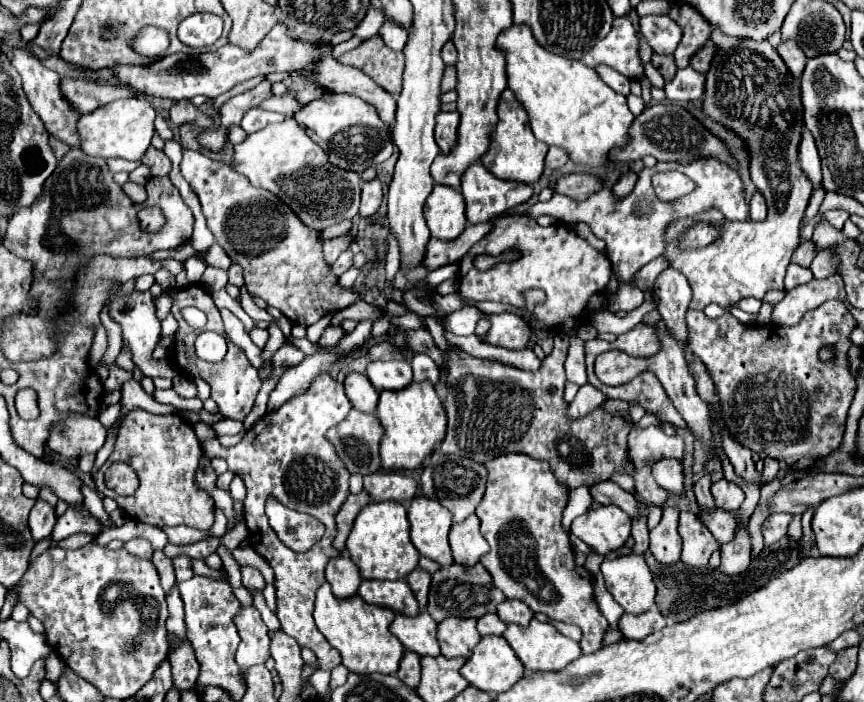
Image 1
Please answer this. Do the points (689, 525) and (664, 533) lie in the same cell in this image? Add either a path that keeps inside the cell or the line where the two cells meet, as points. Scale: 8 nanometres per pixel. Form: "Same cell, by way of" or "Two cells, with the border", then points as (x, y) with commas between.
Two cells, with the border (681, 512), (679, 514), (678, 525), (678, 533), (682, 538), (682, 552), (680, 555), (681, 560)

